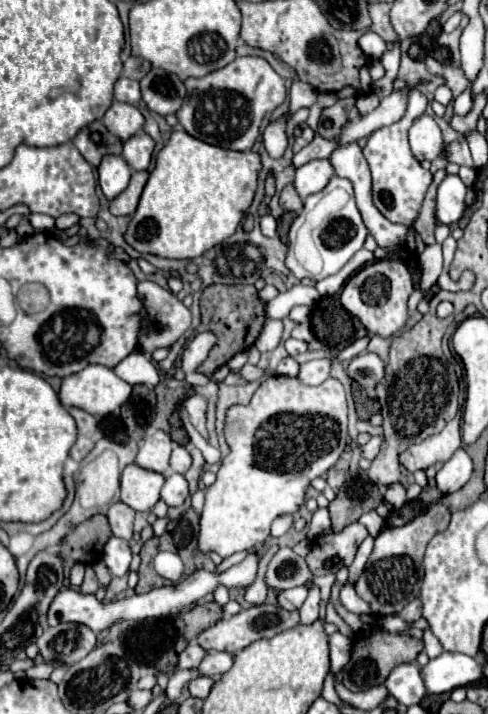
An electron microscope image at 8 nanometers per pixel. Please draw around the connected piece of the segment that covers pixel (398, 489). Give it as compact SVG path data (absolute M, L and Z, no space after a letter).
M400 482L390 484L390 486L386 488L386 494L384 494L384 504L386 504L390 510L398 510L398 508L404 506L404 502L406 502L406 488L404 488Z

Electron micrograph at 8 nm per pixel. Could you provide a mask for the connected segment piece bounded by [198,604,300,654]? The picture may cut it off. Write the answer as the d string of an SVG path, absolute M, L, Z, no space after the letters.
M252 606L248 610L242 610L240 614L232 616L230 620L228 618L222 618L218 620L212 628L204 630L200 636L198 636L198 642L200 646L204 646L206 650L226 650L230 654L236 654L240 652L242 648L246 648L248 644L260 640L260 638L272 638L284 630L290 630L294 626L298 626L300 622L300 614L298 612L288 612L280 606Z

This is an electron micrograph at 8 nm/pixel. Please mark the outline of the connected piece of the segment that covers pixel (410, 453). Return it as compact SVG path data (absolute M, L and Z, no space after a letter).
M460 418L450 420L442 432L428 436L424 442L410 446L400 454L400 464L410 472L426 470L436 462L446 462L460 448Z

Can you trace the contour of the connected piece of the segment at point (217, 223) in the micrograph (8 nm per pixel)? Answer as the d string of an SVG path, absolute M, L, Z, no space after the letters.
M174 130L166 146L156 156L154 170L150 172L146 188L140 196L136 214L128 224L126 242L142 254L154 254L160 258L192 260L202 256L212 246L220 244L224 238L236 232L240 220L244 218L246 210L254 200L260 170L262 170L262 158L258 152L252 150L236 152L236 150L212 146L190 136L184 130Z

